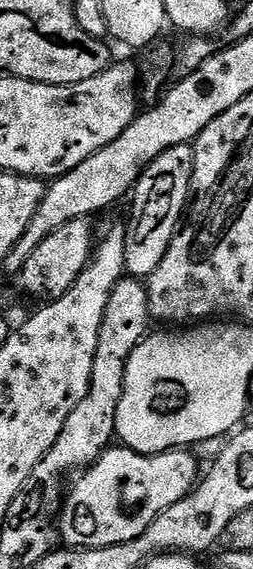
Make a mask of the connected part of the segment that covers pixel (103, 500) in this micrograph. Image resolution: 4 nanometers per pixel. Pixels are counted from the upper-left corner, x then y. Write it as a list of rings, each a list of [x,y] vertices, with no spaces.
[[[117,444],[102,454],[99,461],[93,463],[76,479],[73,487],[68,487],[63,501],[59,507],[59,538],[66,547],[80,548],[82,550],[94,550],[95,548],[107,548],[111,544],[127,544],[135,540],[159,516],[159,512],[167,512],[171,504],[179,504],[189,495],[190,490],[197,485],[197,458],[185,448],[168,450],[162,454],[140,454],[134,450],[127,450]]]

